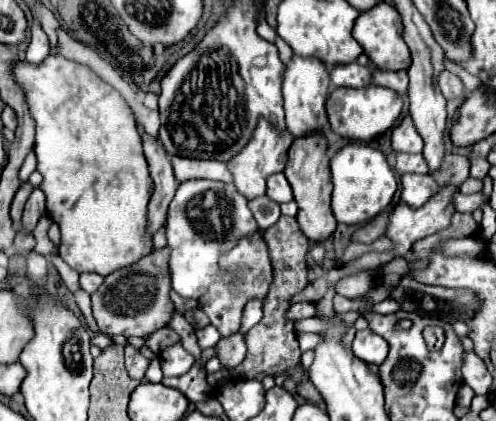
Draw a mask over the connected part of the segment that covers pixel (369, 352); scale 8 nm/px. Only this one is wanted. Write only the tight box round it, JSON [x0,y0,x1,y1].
[352,329,388,365]

